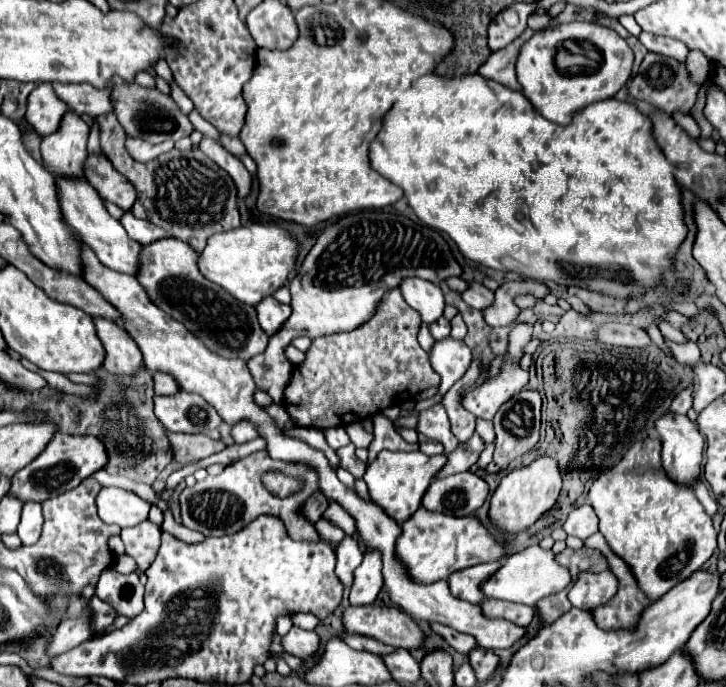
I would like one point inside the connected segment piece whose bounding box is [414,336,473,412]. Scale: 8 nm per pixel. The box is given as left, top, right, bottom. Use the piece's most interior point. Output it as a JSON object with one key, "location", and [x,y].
{"location":[450,358]}

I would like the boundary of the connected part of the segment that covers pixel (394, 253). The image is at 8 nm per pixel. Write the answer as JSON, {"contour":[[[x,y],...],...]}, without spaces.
{"contour":[[[365,210],[341,218],[323,230],[303,260],[299,274],[289,282],[293,314],[269,340],[267,350],[247,362],[257,388],[275,398],[275,404],[285,404],[283,390],[293,374],[293,364],[287,360],[285,348],[293,338],[307,336],[313,340],[359,328],[375,314],[375,304],[381,302],[383,294],[389,288],[397,288],[407,276],[439,284],[461,274],[463,268],[455,260],[447,240],[423,222],[387,210]]]}

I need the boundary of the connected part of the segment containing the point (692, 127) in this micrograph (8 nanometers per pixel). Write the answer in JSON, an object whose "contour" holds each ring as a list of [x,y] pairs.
{"contour":[[[675,112],[672,117],[692,138],[697,139],[700,136],[700,128],[690,115]]]}

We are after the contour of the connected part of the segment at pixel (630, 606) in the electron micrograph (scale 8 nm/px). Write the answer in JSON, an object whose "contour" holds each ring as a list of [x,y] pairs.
{"contour":[[[599,532],[587,538],[585,546],[599,550],[607,558],[609,570],[619,580],[619,590],[615,592],[615,598],[611,598],[611,602],[605,602],[603,606],[597,606],[593,610],[595,624],[603,630],[621,630],[621,628],[635,630],[635,622],[639,622],[639,614],[649,604],[649,598],[637,588],[631,568],[611,552],[611,548],[607,546],[605,538]]]}

